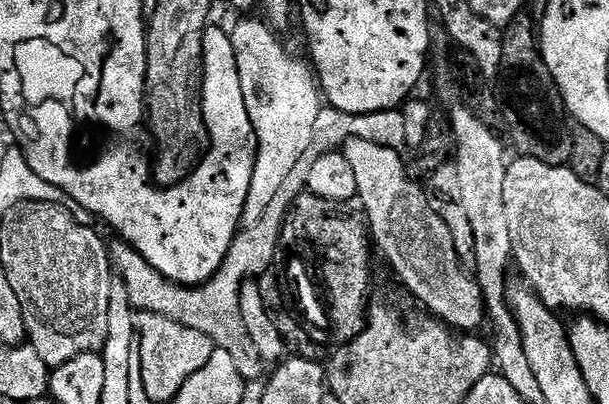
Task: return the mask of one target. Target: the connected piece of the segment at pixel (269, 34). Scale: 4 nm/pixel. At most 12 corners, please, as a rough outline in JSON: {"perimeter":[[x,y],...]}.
{"perimeter":[[263,19],[230,28],[256,142],[240,219],[266,214],[322,93]]}

